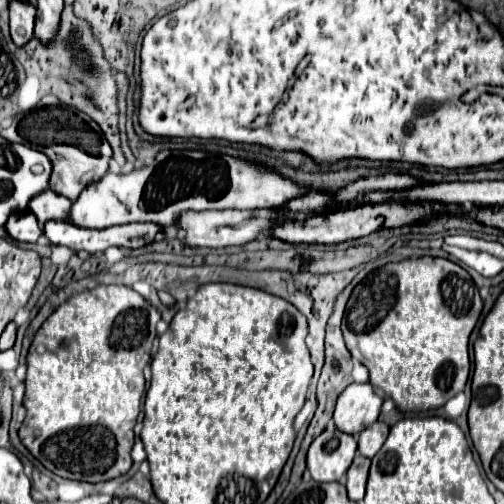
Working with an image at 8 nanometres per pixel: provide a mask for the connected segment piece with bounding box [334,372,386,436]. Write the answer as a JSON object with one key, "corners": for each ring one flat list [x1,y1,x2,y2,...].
{"corners":[[370,372,369,380,364,384,350,384,340,396,338,396,338,404,336,404,336,410,334,410,334,422,338,426,338,430,346,432,346,434,352,434,352,436,358,436,362,430,366,430,370,424,374,424,380,416,380,408,382,408,382,402,386,394,372,386,370,384]]}

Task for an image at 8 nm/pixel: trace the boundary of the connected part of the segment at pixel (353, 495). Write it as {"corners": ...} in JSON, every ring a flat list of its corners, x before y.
{"corners":[[356,456,350,470,348,470,348,482,346,482,346,488,348,488,348,498,354,500,354,502,360,502,365,496,366,484,368,480,368,468,370,468,370,458,364,458,364,456]]}

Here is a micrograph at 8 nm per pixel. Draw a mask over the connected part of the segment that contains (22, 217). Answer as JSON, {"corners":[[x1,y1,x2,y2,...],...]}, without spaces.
{"corners":[[30,210,10,214,4,228,6,228,8,236,18,242,36,242,38,236,42,236,42,226]]}

